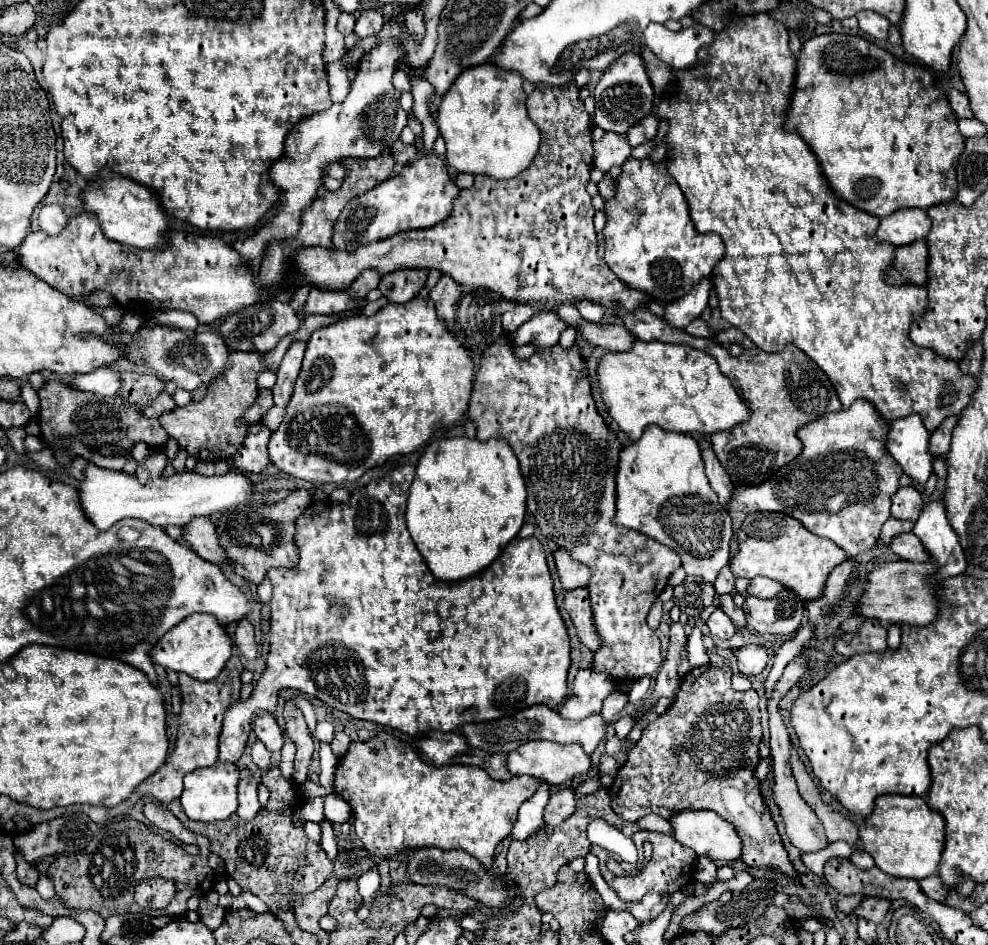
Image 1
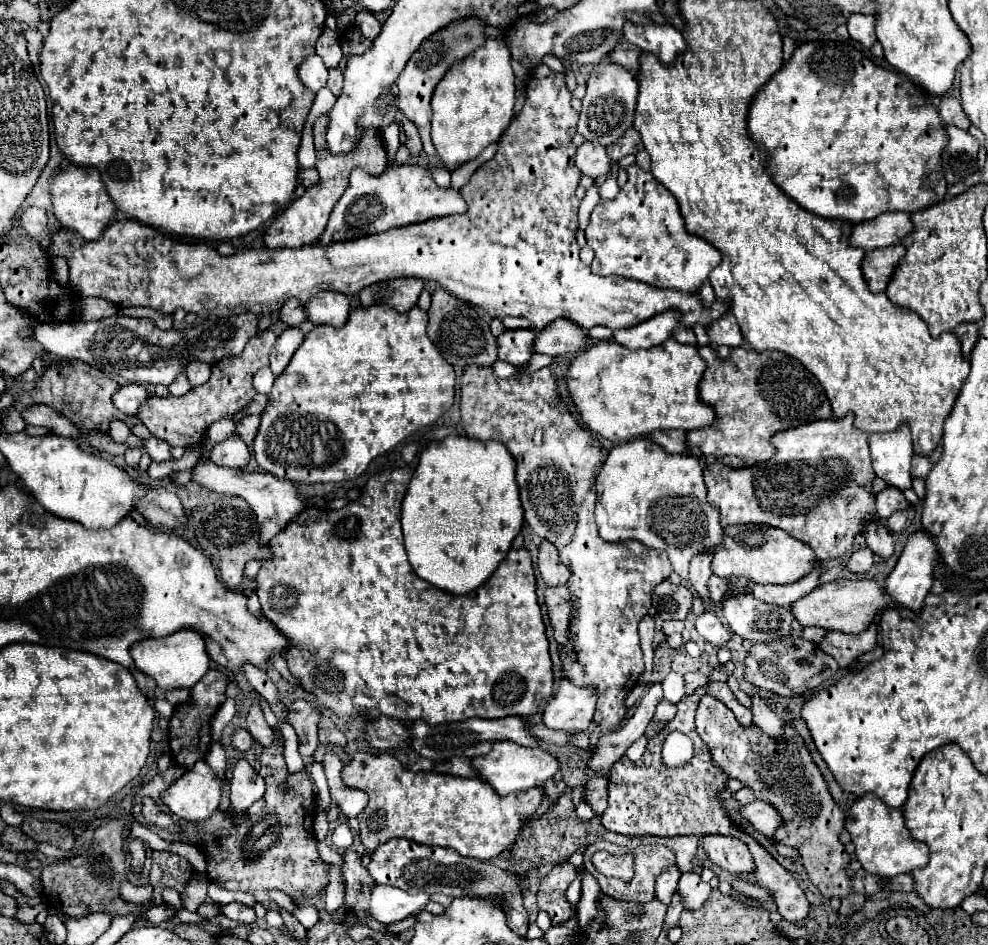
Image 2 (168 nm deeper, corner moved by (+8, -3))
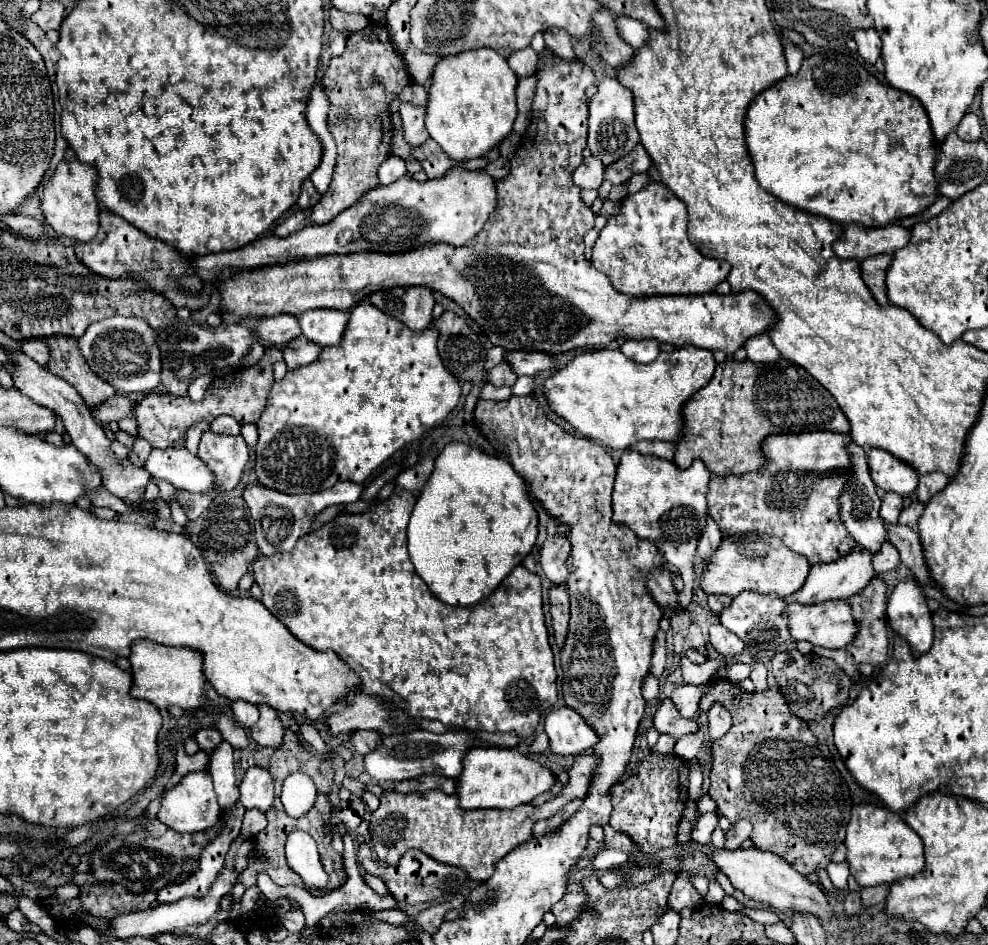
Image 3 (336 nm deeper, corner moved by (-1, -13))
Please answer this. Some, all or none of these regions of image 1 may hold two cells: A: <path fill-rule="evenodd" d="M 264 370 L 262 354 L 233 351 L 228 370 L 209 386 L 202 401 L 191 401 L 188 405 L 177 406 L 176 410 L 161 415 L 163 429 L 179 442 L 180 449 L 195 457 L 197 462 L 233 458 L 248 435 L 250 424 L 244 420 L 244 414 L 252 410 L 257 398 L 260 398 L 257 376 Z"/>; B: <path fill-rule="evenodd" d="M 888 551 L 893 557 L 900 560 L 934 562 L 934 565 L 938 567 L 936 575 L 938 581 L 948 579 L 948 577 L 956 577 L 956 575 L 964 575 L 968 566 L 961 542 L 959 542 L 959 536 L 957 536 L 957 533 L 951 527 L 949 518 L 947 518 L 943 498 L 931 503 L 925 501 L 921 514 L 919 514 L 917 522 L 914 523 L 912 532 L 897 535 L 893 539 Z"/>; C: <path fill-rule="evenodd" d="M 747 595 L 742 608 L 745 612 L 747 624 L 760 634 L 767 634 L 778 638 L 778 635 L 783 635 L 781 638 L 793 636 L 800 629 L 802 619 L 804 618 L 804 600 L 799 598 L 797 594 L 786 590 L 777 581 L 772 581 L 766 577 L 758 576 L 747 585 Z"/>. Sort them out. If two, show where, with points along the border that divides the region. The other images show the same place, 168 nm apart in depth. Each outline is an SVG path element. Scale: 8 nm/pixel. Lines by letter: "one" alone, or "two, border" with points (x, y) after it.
A: one
B: two, border (911, 532), (924, 546), (932, 561)
C: two, border (785, 590), (781, 589), (769, 598), (749, 597)

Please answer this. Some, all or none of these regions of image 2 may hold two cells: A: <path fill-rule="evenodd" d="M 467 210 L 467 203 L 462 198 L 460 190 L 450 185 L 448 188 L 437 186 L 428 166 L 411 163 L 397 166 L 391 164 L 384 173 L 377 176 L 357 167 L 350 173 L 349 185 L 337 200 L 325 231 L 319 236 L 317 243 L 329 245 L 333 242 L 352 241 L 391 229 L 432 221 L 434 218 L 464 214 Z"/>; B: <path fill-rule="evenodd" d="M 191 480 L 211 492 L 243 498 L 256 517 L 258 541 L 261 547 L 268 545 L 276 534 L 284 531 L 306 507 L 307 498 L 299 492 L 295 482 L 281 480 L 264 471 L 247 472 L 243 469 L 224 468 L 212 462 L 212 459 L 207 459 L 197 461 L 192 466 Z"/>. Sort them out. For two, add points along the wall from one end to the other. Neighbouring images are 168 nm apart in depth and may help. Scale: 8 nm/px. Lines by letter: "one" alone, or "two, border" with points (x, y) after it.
A: one
B: one

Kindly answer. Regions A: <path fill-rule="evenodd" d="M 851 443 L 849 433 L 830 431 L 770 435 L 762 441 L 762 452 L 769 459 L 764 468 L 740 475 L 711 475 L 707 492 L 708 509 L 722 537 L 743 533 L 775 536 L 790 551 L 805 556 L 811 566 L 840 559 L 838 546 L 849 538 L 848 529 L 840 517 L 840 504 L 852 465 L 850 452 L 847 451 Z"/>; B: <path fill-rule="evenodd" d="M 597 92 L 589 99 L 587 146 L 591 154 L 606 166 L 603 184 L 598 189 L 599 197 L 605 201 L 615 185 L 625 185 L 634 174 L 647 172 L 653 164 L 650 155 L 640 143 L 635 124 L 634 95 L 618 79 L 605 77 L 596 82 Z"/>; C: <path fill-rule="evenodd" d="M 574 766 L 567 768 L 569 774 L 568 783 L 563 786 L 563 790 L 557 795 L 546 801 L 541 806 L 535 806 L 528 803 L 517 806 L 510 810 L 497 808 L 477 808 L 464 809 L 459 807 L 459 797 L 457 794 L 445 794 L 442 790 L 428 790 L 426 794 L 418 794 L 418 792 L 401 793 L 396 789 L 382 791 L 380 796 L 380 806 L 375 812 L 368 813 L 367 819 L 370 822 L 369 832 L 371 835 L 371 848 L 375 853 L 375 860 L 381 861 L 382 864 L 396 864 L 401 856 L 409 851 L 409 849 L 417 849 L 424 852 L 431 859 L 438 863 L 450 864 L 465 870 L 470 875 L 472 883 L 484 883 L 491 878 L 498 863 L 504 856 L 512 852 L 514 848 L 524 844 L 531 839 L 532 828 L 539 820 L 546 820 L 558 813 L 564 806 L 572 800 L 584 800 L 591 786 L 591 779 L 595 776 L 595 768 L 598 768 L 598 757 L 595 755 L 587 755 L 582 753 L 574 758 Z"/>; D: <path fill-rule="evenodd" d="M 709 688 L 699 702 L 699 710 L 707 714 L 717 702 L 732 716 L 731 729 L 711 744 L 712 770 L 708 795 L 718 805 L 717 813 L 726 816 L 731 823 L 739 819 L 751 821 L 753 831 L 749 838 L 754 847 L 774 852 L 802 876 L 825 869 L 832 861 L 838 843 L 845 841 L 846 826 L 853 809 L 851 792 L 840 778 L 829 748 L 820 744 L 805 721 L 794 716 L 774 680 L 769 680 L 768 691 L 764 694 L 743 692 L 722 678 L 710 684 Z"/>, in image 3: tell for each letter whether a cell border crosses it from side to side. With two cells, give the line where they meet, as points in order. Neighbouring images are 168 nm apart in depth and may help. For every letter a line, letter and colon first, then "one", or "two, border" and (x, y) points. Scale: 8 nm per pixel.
A: one
B: two, border (638, 142), (629, 152), (606, 166)
C: one
D: one

